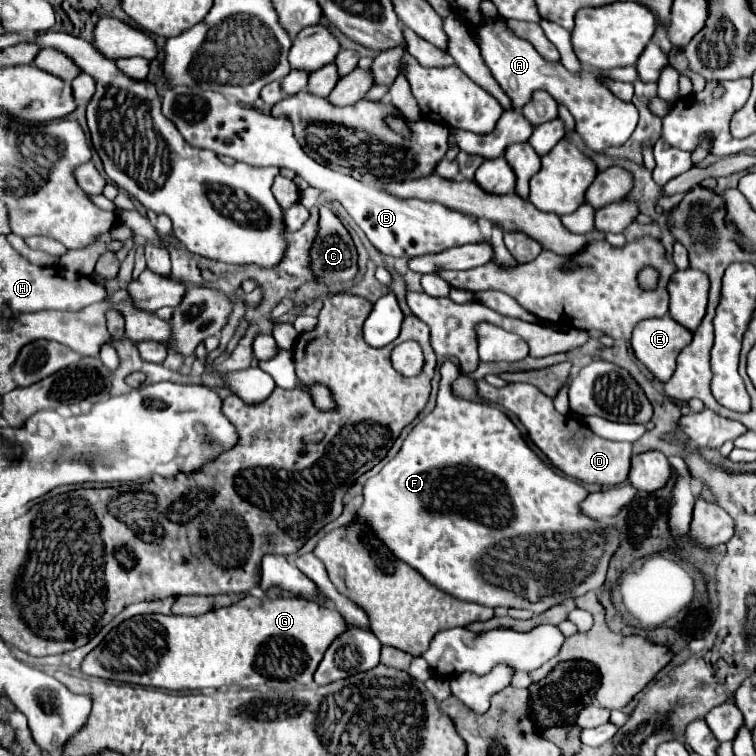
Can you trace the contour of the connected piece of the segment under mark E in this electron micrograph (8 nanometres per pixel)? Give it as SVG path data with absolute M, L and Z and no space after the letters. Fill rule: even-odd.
M671 315L637 323L631 337L631 347L637 359L659 379L667 381L675 373L675 359L693 339L693 333L679 327Z

